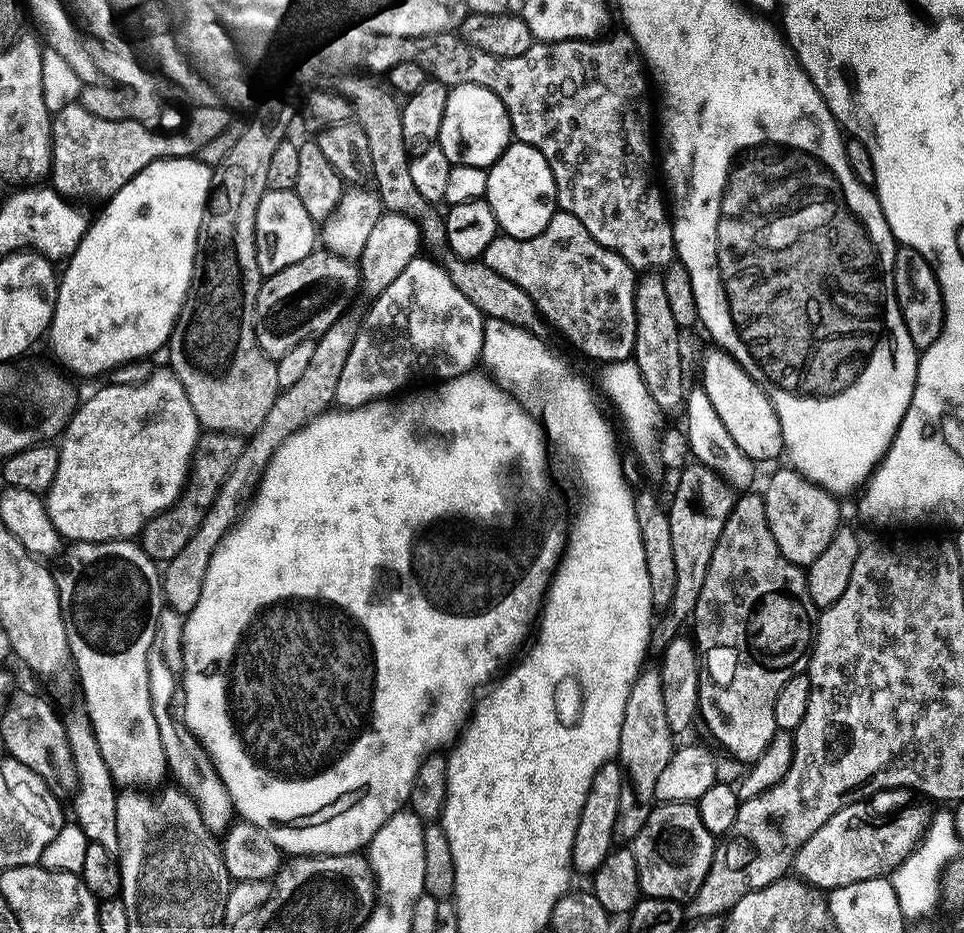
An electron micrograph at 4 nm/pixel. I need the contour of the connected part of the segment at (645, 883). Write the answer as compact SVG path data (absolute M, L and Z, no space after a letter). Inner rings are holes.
M660 802L653 807L650 818L646 818L646 826L642 826L640 833L630 842L634 862L638 866L638 882L640 891L644 896L654 898L666 898L667 900L679 900L687 902L694 894L698 894L698 886L706 878L706 874L712 865L712 855L716 852L717 841L712 832L702 826L699 807L695 803L669 804Z

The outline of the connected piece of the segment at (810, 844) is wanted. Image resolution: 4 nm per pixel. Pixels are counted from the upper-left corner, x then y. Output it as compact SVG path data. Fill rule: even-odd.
M904 808L893 820L874 819L872 822L861 819L854 828L848 824L849 811L844 809L829 818L823 826L819 827L799 848L793 860L793 873L806 884L818 890L831 890L838 886L850 886L850 882L862 882L875 876L884 876L898 868L908 855L917 848L926 832L929 823L929 813L920 808Z

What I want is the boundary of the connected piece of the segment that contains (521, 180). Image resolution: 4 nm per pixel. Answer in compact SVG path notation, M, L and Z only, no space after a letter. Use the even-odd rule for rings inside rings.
M509 143L508 149L487 169L486 199L494 210L497 229L505 236L519 240L534 238L546 230L550 218L558 210L554 174L538 150L529 144Z

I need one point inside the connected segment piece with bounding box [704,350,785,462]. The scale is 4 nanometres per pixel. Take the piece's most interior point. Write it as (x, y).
(744, 408)

